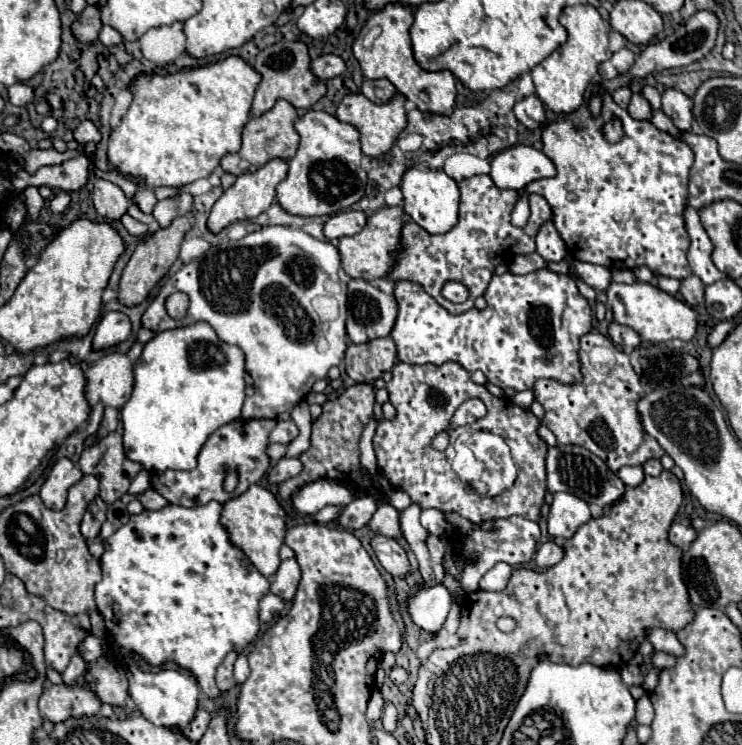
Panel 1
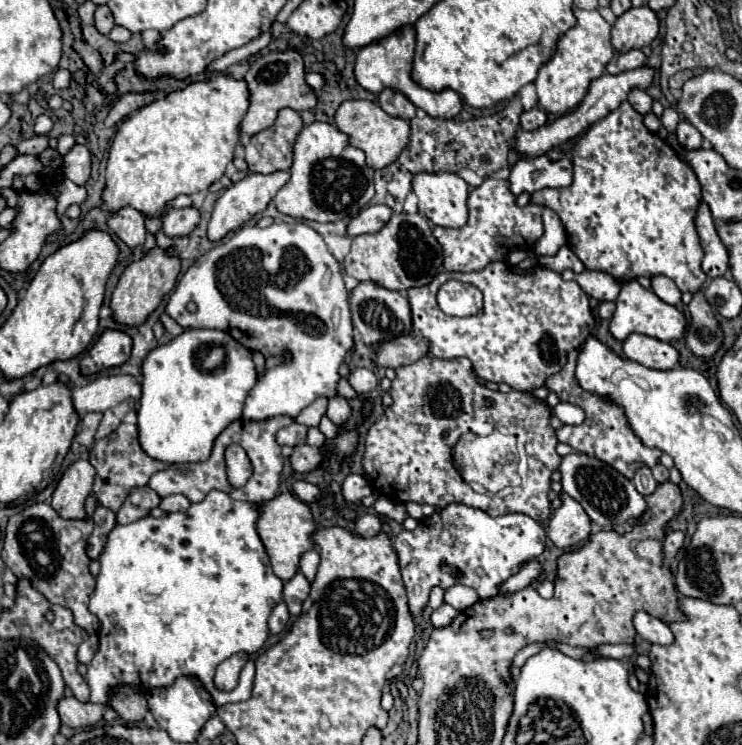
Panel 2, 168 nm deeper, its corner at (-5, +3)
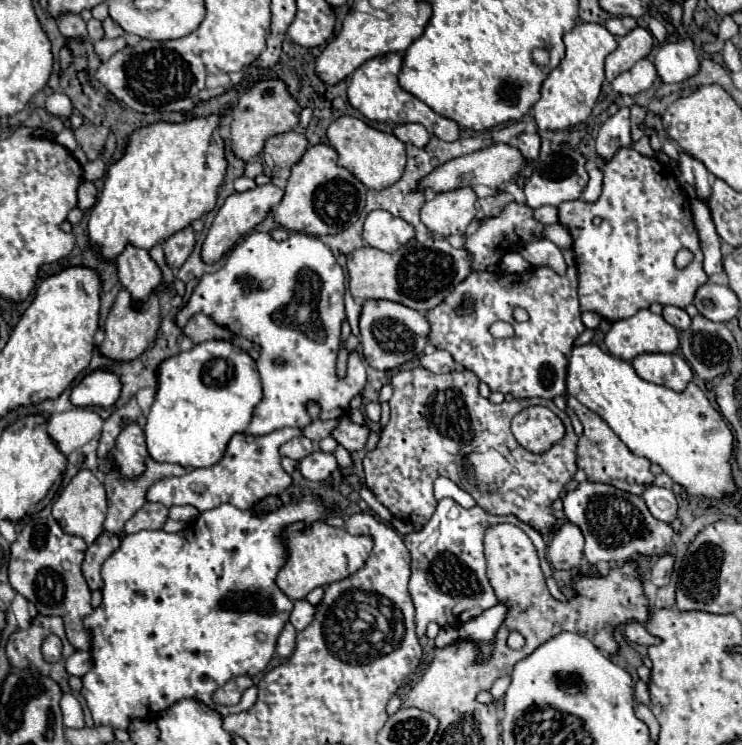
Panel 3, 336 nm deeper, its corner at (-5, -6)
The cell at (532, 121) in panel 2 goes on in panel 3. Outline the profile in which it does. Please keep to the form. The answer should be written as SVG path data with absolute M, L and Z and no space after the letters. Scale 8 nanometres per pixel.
M523 132L523 134L519 134L517 138L515 138L515 142L513 142L529 160L535 160L537 156L539 156L539 144L541 144L541 136L537 134L537 132L533 132L533 134L527 134L527 132Z

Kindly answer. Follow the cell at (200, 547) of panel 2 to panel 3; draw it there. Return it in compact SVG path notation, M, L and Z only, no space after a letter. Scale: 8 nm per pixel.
M305 492L305 496L301 500L293 500L289 506L281 506L275 512L267 512L267 514L255 514L253 510L239 510L231 504L219 504L213 510L201 512L197 516L197 520L193 524L189 524L187 530L183 532L175 532L169 534L165 530L141 530L137 534L127 534L123 536L123 542L119 546L117 552L113 552L101 570L101 578L103 578L103 602L99 608L95 608L95 612L91 616L85 618L85 626L93 636L93 644L91 644L91 656L93 656L93 668L83 676L83 696L87 700L87 706L91 710L91 716L95 720L97 726L109 726L109 728L127 728L127 722L131 718L155 718L159 710L165 710L167 706L171 706L171 702L177 702L179 698L195 698L207 706L211 706L213 710L221 712L221 716L239 712L241 708L235 706L219 706L213 704L211 696L213 692L225 684L227 680L235 678L237 674L259 674L267 668L269 660L273 658L275 652L275 642L277 636L283 630L283 624L289 620L291 614L291 598L285 596L279 586L275 584L275 576L279 572L279 568L285 564L285 546L279 538L279 532L283 526L303 520L305 524L311 524L313 520L323 520L327 524L333 526L343 526L343 520L339 516L339 508L335 504L325 504L325 502L317 502L313 498L313 494Z

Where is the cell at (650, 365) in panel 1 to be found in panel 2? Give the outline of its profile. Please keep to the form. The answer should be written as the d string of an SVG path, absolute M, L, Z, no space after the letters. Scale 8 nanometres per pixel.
M577 349L571 351L567 365L565 365L559 373L551 375L551 377L547 379L547 383L545 383L545 387L547 387L549 391L555 391L555 393L561 397L561 401L569 401L569 403L575 403L575 405L583 407L583 409L585 409L585 415L587 415L585 421L583 421L583 425L577 425L577 427L565 425L565 427L561 427L561 429L557 431L559 441L571 445L577 453L585 453L585 455L589 455L589 457L601 459L603 463L611 465L611 467L617 469L621 475L625 475L627 479L633 479L635 471L637 471L639 467L643 467L643 465L655 467L655 465L659 463L661 451L659 451L659 449L649 449L649 447L645 447L645 445L635 437L635 433L629 429L629 423L627 423L627 419L625 419L623 409L619 409L617 405L609 403L609 401L603 399L603 397L597 397L597 395L593 395L593 393L587 393L587 391L579 389L577 381L575 381L573 377L569 377L569 375L575 373L577 353L579 353Z

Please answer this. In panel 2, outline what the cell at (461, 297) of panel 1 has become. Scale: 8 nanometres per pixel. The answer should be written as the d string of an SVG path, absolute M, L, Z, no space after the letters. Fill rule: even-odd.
M495 261L481 271L441 271L431 285L409 289L407 295L413 311L413 335L429 339L429 353L433 357L467 357L481 379L507 383L511 389L523 393L543 387L547 377L559 373L567 363L569 351L577 349L595 325L589 295L575 281L565 281L561 273L541 265L519 269L509 267L507 261ZM451 279L481 287L485 295L483 315L461 319L445 315L439 309L437 291Z

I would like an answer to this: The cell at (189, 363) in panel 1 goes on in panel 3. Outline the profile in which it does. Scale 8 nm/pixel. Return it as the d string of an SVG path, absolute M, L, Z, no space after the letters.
M201 342L189 352L165 358L157 368L157 394L145 424L149 456L155 462L181 464L183 468L209 468L217 464L223 458L229 438L247 428L253 408L261 396L263 390L255 360L229 342Z

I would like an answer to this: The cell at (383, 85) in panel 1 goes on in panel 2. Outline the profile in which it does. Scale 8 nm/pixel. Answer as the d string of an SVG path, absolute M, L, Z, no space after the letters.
M385 89L379 95L379 105L391 117L399 117L405 121L411 121L415 117L415 105L403 93L393 93L391 89Z

